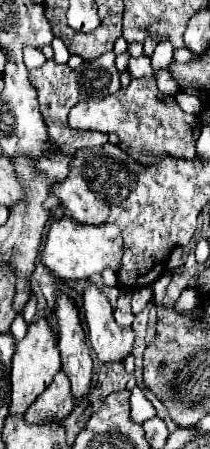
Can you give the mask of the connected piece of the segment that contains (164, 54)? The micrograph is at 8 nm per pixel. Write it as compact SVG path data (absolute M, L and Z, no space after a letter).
M165 40L161 44L157 44L153 56L151 56L151 68L153 68L153 78L157 78L157 72L167 70L169 62L171 62L171 44Z

